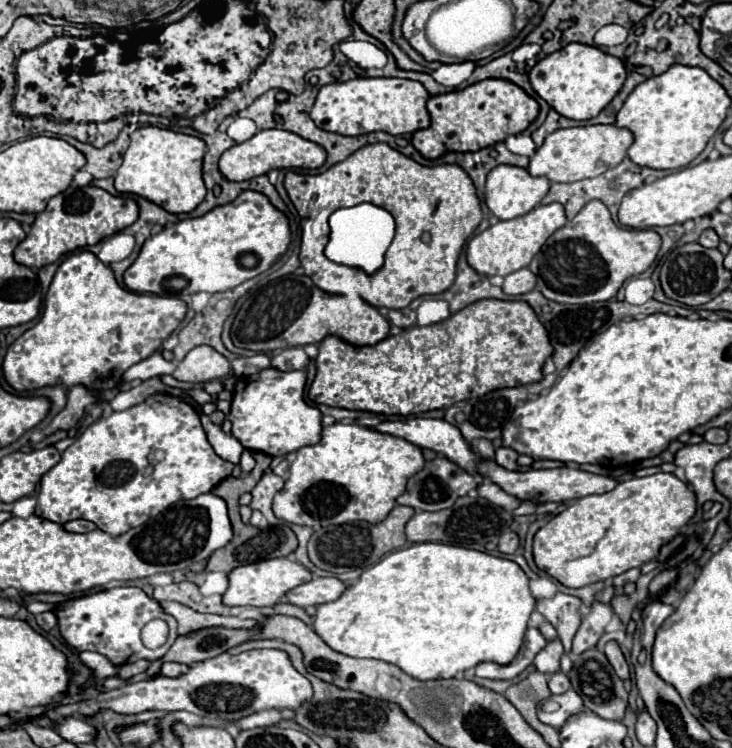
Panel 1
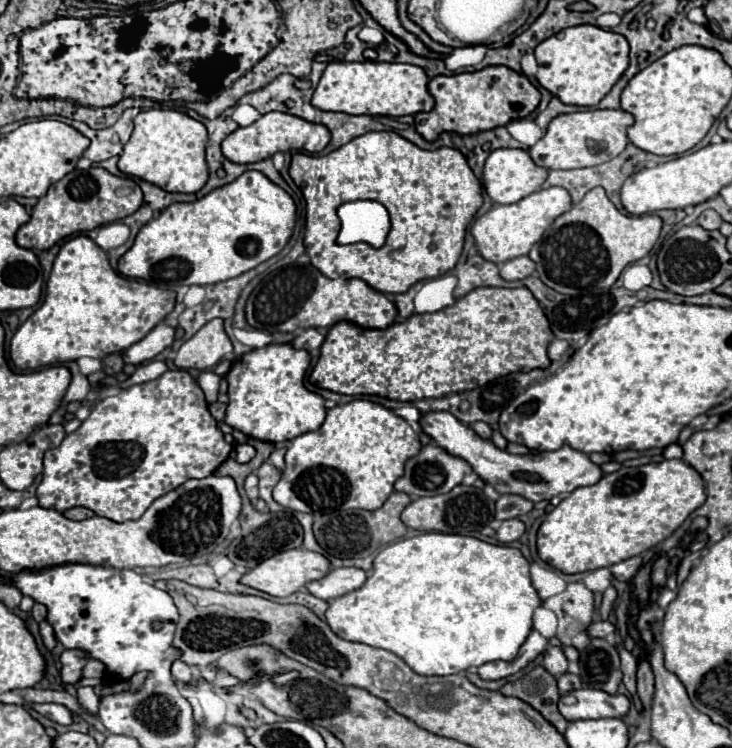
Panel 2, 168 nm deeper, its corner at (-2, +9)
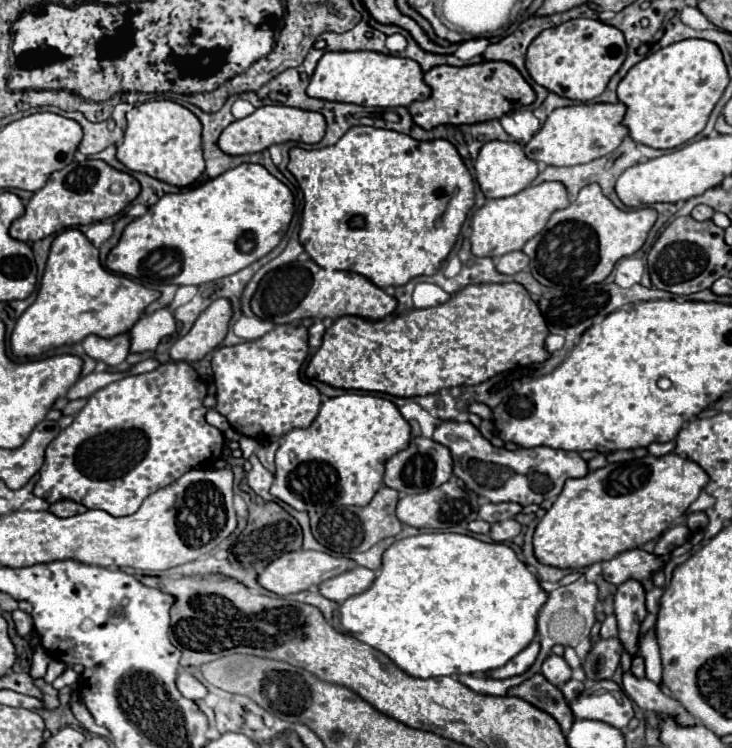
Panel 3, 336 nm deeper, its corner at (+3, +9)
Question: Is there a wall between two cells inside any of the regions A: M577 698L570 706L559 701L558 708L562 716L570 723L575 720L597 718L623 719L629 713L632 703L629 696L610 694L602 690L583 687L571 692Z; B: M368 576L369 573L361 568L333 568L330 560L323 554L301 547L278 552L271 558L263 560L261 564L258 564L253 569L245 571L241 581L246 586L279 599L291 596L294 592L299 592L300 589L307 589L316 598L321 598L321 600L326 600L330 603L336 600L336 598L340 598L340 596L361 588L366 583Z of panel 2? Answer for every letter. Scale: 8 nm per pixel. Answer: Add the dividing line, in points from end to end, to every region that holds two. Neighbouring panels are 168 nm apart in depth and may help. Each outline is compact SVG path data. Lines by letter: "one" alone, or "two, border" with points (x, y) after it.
A: one
B: two, border (333, 568), (320, 579), (310, 581), (305, 588)

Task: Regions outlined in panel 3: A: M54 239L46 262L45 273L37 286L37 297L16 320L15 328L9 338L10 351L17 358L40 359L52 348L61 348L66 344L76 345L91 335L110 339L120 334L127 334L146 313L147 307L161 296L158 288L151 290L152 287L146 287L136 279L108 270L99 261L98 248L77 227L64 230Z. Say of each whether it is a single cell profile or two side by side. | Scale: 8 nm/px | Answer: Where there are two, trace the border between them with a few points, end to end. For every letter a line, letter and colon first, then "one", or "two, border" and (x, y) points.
A: one

